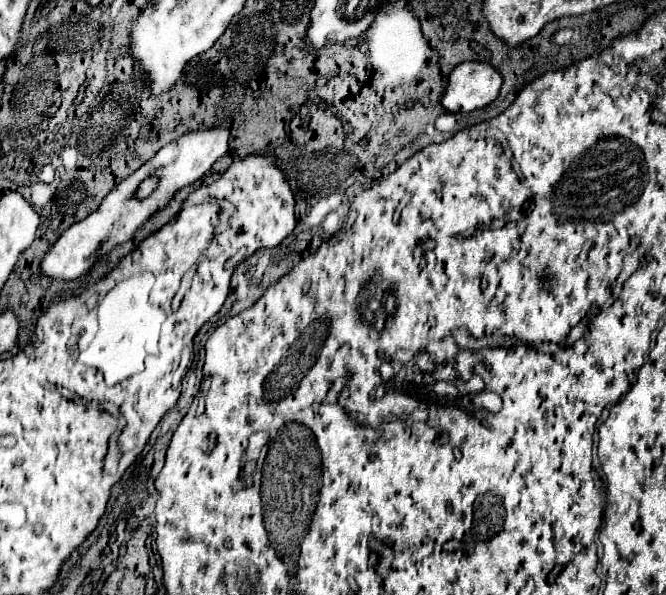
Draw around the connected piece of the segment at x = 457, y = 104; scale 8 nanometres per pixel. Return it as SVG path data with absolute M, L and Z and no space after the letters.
M461 63L449 75L449 83L439 99L447 113L471 113L497 99L501 75L487 63Z

